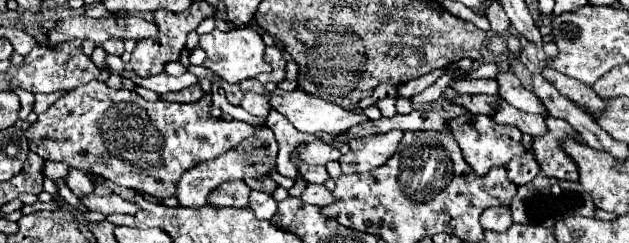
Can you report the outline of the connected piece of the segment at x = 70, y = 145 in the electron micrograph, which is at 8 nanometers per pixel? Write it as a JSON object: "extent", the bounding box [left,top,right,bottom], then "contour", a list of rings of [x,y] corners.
{"extent":[24,81,254,199],"contour":[[[90,81],[78,89],[68,91],[54,105],[50,105],[38,119],[24,131],[28,137],[30,151],[38,153],[42,159],[62,161],[82,173],[100,175],[120,187],[138,189],[156,199],[164,199],[174,195],[174,183],[182,177],[184,171],[198,165],[200,161],[214,159],[232,147],[236,147],[242,139],[254,135],[254,127],[244,121],[226,121],[216,119],[210,113],[212,97],[206,93],[196,103],[166,103],[166,101],[144,101],[134,91],[116,91],[106,83]]]}

